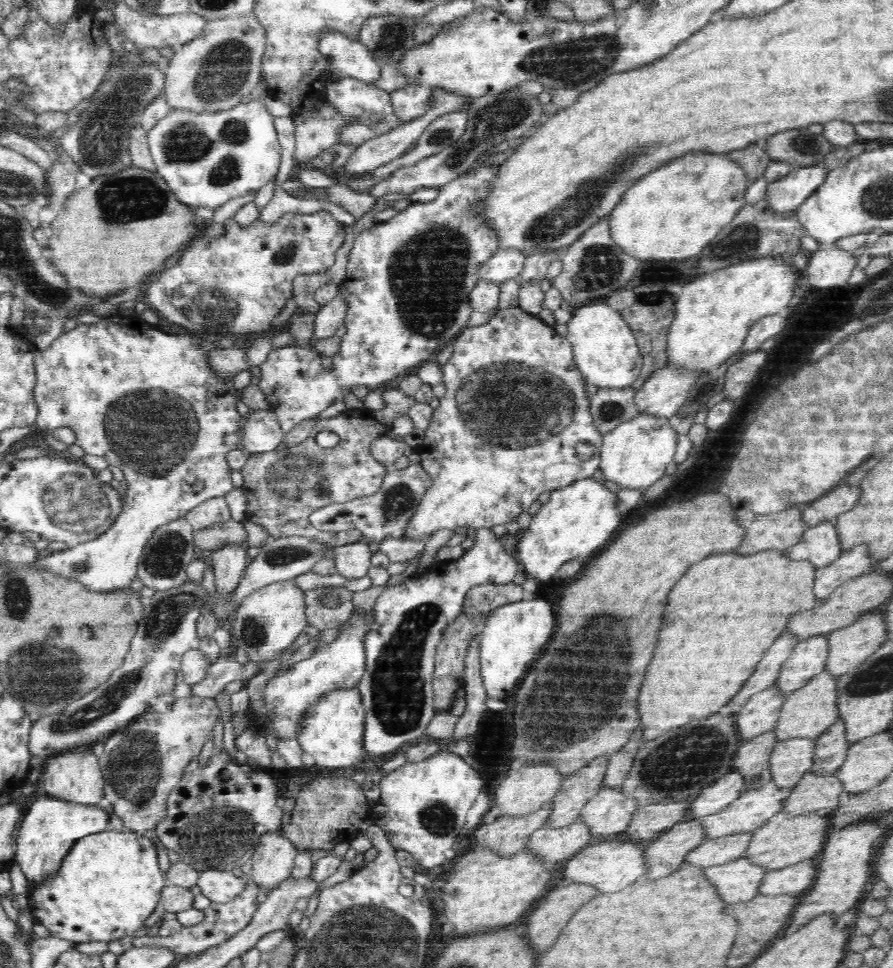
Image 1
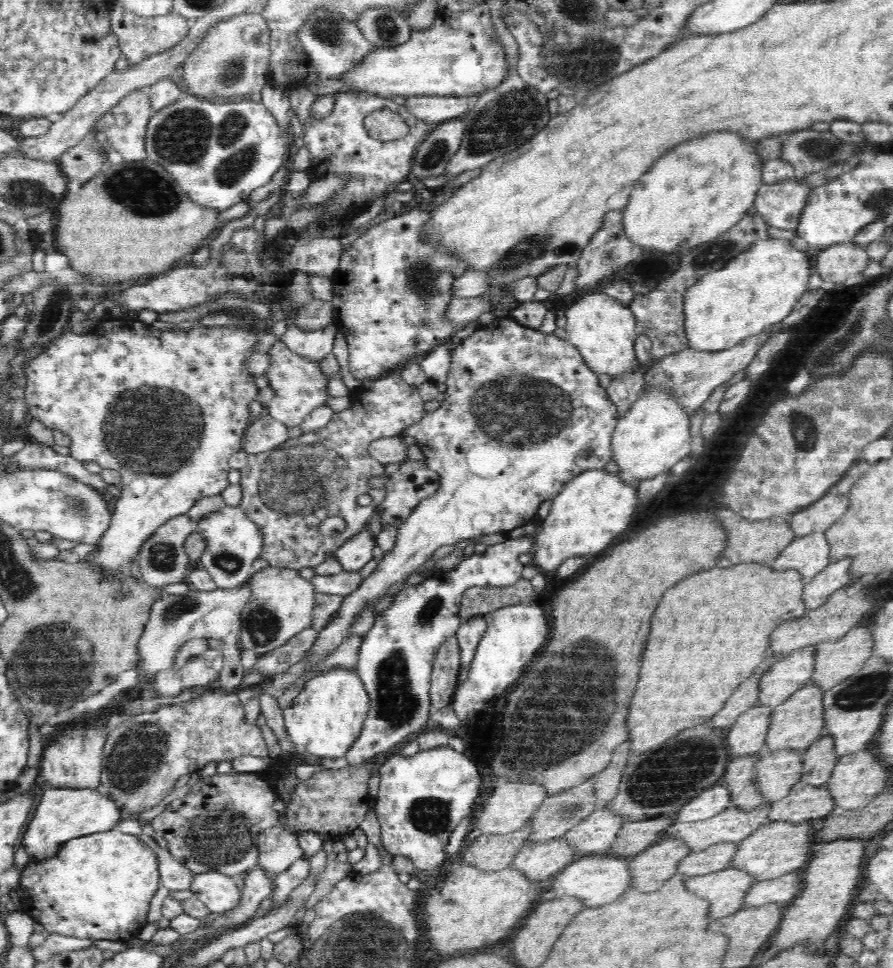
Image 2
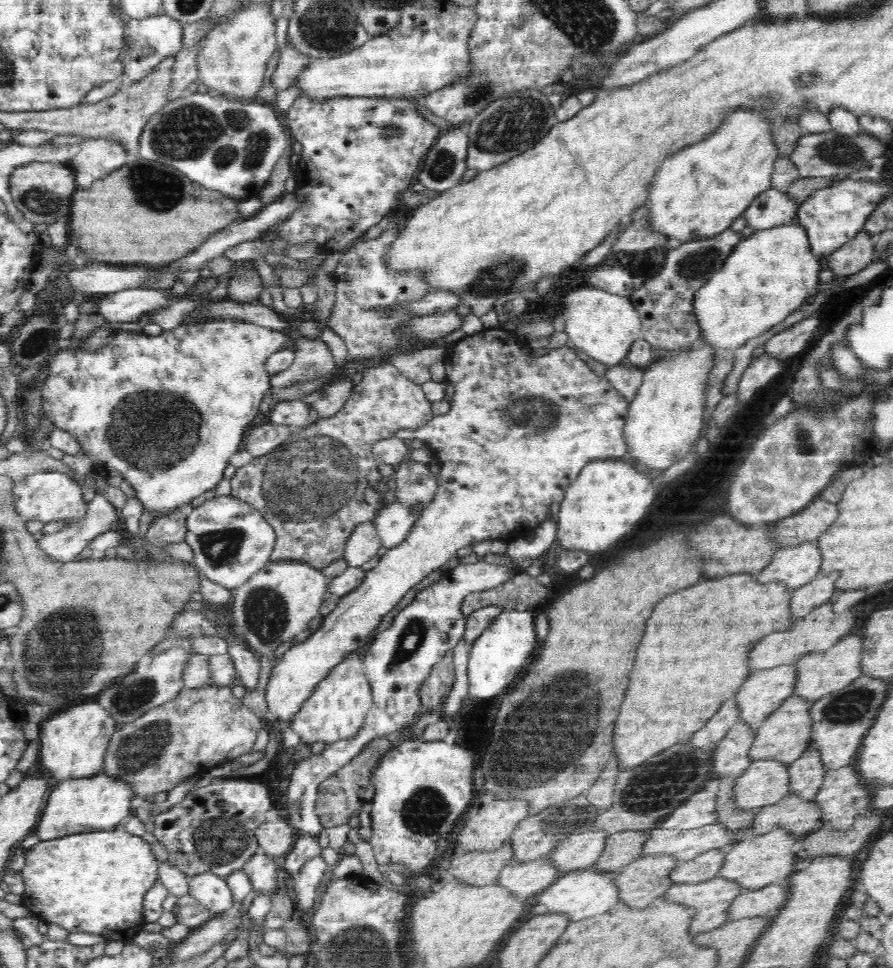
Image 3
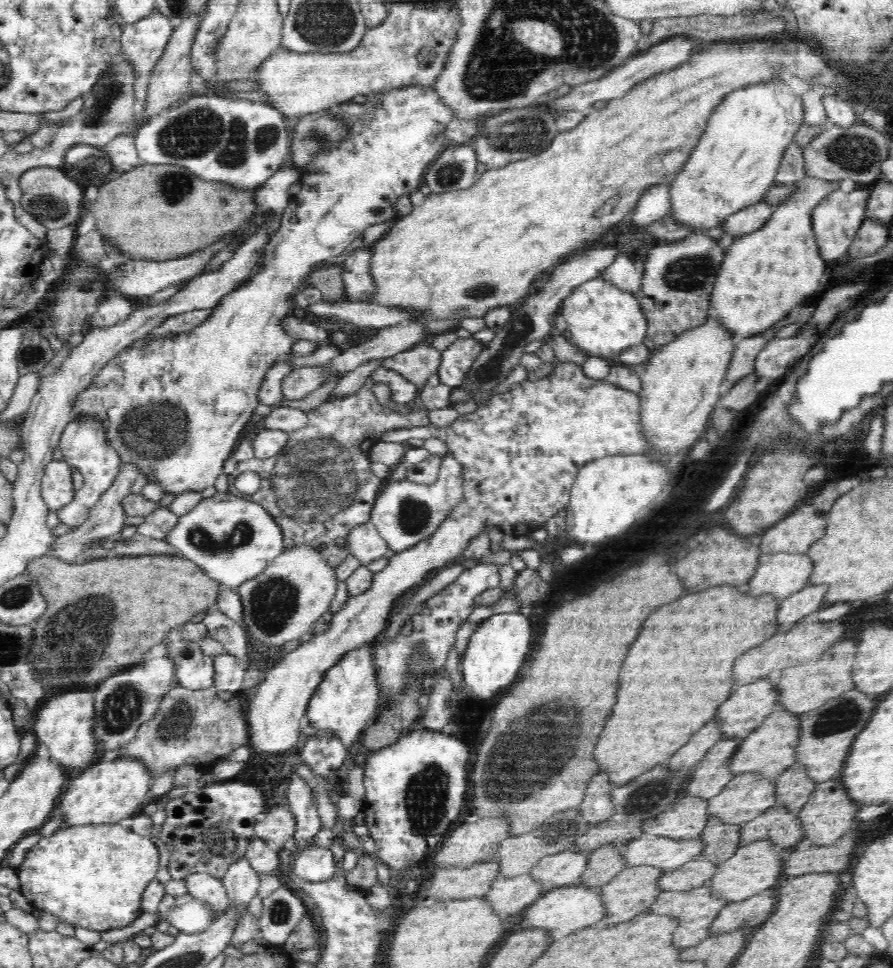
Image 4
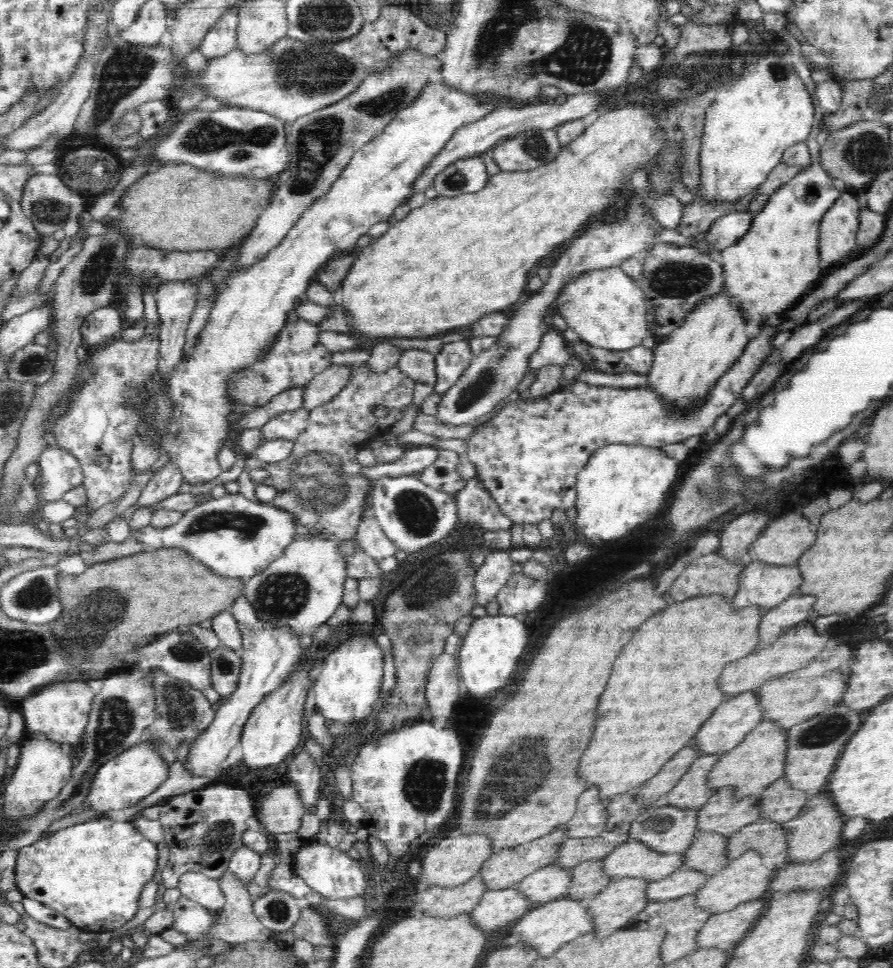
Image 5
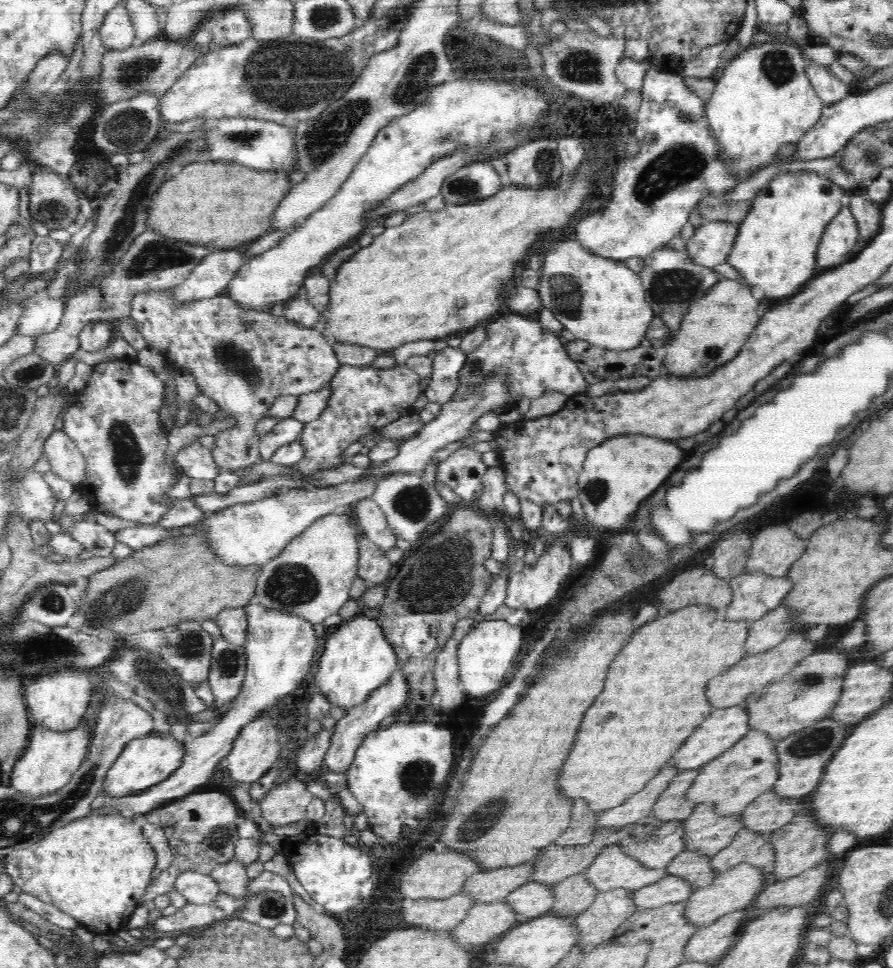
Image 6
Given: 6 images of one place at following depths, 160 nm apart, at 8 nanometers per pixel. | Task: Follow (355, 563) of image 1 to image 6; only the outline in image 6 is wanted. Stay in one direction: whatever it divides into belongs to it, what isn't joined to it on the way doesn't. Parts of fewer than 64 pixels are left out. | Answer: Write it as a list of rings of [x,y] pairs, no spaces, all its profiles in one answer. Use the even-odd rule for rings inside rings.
[[[374,499],[358,501],[352,511],[360,532],[380,550],[386,552],[390,547],[396,547],[396,535],[388,525],[380,505]]]

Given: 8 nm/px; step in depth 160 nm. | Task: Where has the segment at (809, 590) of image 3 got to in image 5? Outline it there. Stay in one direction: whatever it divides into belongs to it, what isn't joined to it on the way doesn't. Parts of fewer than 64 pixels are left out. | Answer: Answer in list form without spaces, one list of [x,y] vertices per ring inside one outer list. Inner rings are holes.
[[[792,594],[773,609],[765,610],[758,627],[759,646],[771,645],[795,624],[812,620],[815,602],[816,597],[811,594],[806,596]]]

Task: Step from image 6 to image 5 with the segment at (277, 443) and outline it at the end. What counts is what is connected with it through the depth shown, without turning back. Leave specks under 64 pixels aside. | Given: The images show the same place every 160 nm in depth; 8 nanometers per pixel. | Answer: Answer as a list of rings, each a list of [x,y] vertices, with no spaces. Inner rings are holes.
[[[304,408],[277,415],[261,427],[263,439],[285,439],[293,442],[308,426],[308,421],[309,412]]]

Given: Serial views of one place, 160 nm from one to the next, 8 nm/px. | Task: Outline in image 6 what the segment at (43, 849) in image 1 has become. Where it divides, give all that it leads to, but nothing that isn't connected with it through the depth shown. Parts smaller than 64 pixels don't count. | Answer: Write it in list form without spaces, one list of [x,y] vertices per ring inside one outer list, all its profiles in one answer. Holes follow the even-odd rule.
[[[152,732],[131,740],[108,769],[103,790],[108,798],[120,798],[144,792],[178,770],[182,766],[182,758],[184,758],[184,745],[172,736],[161,736],[160,733]]]

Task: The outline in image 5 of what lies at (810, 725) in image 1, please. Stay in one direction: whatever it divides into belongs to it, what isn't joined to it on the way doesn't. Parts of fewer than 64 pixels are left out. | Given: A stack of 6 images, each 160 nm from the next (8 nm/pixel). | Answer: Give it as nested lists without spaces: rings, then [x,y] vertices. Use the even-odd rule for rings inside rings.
[[[762,719],[760,724],[751,730],[744,740],[729,750],[716,761],[707,774],[707,786],[714,792],[724,786],[732,786],[737,798],[762,793],[771,782],[783,778],[787,755],[788,731],[780,728],[773,720]]]

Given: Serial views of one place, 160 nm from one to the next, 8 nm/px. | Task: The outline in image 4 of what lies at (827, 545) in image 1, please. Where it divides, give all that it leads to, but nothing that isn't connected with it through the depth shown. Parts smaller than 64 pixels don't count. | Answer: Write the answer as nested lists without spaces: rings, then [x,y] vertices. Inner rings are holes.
[[[806,553],[760,555],[755,573],[739,591],[748,596],[771,594],[779,600],[785,599],[808,585],[812,569],[812,559]]]

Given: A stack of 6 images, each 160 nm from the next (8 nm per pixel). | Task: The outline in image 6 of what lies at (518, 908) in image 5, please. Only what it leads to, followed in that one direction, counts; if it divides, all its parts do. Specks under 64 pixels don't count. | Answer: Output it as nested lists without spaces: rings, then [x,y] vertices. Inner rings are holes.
[[[504,899],[490,904],[474,904],[468,915],[453,927],[451,937],[456,944],[470,947],[491,942],[499,934],[516,927],[520,917],[512,912]]]

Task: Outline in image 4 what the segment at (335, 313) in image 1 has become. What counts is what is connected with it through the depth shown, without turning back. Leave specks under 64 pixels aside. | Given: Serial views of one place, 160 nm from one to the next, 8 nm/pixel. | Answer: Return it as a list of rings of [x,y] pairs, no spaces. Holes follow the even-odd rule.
[[[326,366],[322,367],[298,367],[283,379],[283,399],[290,401],[302,400],[310,392],[319,389],[330,377],[330,371]]]

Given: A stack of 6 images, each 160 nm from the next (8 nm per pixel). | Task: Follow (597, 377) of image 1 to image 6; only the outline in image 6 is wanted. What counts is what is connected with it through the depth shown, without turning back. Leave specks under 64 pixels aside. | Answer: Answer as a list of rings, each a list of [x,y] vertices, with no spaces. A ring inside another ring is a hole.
[[[574,236],[560,240],[551,246],[544,256],[544,262],[539,272],[539,283],[536,289],[541,304],[546,310],[553,312],[554,316],[576,338],[582,338],[582,341],[588,340],[588,344],[604,346],[608,350],[636,348],[645,338],[644,335],[655,312],[647,303],[640,274],[632,271],[626,264],[590,253]]]

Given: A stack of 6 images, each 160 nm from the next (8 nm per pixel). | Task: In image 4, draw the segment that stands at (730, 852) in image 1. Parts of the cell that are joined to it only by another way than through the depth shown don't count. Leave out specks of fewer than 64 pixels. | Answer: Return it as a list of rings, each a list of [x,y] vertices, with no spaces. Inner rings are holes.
[[[700,856],[676,870],[664,873],[657,885],[662,891],[686,891],[705,886],[716,872],[718,872],[718,866]]]

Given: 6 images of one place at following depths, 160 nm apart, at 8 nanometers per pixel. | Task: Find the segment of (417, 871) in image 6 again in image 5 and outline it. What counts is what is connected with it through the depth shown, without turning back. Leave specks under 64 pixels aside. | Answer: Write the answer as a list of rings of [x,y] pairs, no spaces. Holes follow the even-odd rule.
[[[451,834],[442,842],[434,842],[428,846],[428,852],[422,860],[422,872],[417,874],[416,882],[424,882],[426,886],[441,886],[442,888],[454,888],[476,877],[484,862],[492,856],[491,840],[486,836],[464,836]]]

